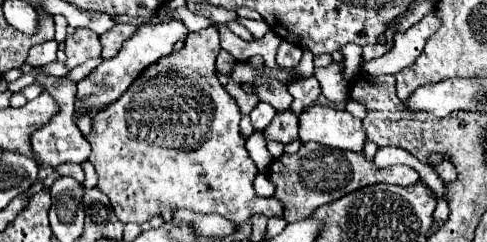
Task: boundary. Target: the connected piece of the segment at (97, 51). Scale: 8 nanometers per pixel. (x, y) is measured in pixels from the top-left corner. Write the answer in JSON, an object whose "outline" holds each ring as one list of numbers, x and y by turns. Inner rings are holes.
{"outline":[[74,29,74,33,66,37,64,45,64,53,68,55,68,69,74,69,76,65,86,63,88,59,98,59,102,55,100,37,90,29]]}

